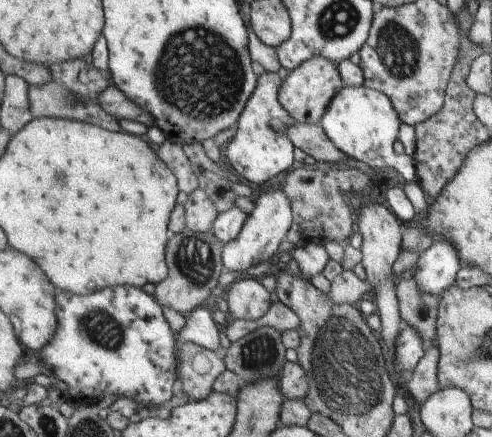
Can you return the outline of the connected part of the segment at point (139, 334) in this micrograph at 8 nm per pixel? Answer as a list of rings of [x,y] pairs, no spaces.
[[[114,286],[111,288],[104,288],[103,290],[99,290],[99,292],[89,294],[89,296],[77,296],[77,294],[73,294],[69,291],[60,291],[57,300],[57,314],[59,317],[58,330],[55,332],[53,340],[47,342],[47,346],[41,348],[39,354],[41,355],[41,364],[44,364],[51,370],[54,380],[59,380],[67,386],[67,390],[62,392],[62,395],[67,401],[69,400],[81,405],[100,404],[105,407],[106,404],[112,403],[112,401],[116,399],[129,397],[138,400],[144,406],[149,402],[151,404],[162,404],[173,396],[173,340],[177,340],[177,338],[175,338],[175,332],[173,332],[173,328],[169,326],[169,322],[167,322],[167,318],[165,318],[165,314],[163,314],[163,306],[155,300],[155,297],[152,294],[147,294],[145,290],[135,288],[134,286]]]

